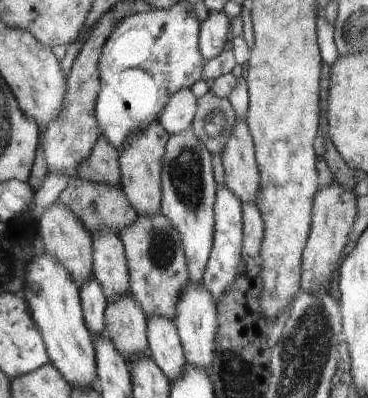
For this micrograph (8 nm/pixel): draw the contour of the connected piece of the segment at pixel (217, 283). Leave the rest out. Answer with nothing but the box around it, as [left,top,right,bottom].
[202,185,243,301]

